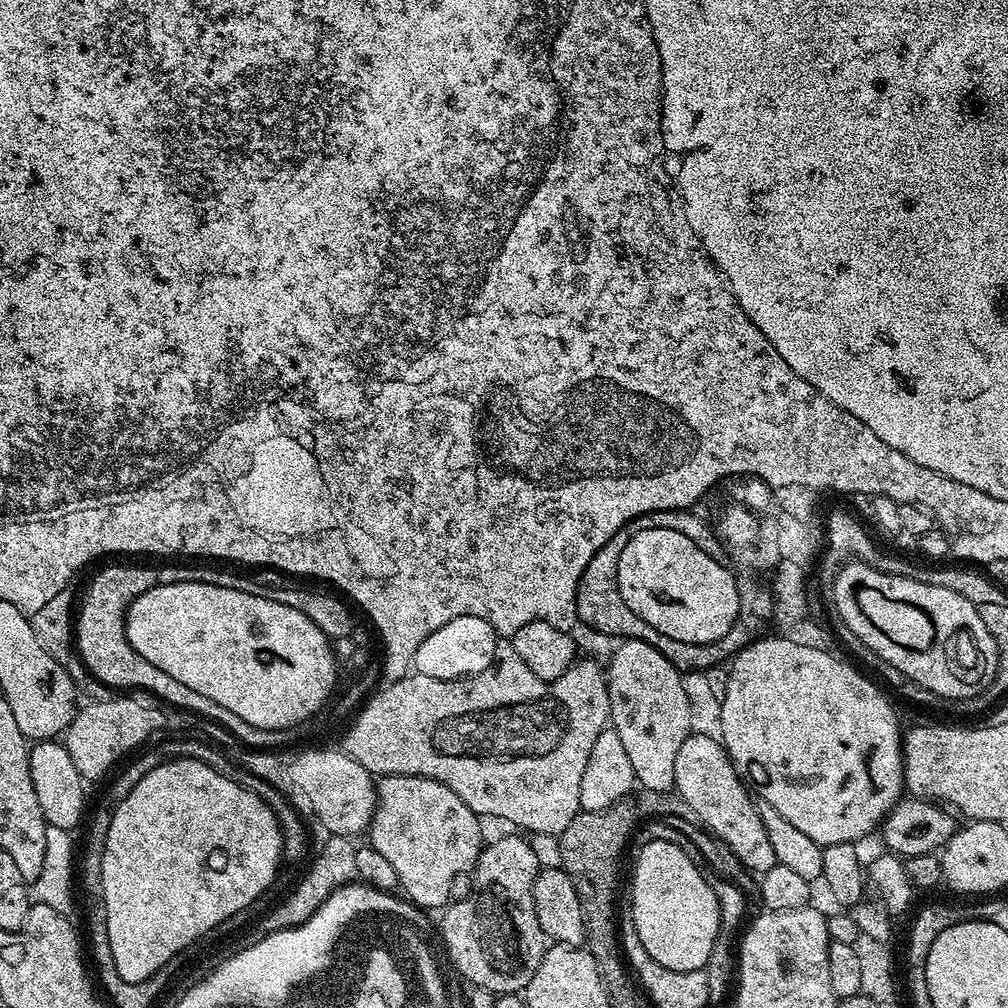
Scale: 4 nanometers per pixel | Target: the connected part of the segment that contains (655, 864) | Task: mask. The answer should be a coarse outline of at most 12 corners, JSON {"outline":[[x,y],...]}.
{"outline":[[672,842],[636,853],[634,930],[666,970],[701,970],[718,898]]}

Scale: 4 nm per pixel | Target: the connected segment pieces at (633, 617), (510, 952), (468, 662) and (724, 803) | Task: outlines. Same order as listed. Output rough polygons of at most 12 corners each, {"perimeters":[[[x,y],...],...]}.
{"perimeters":[[[600,556],[587,563],[576,617],[614,640],[654,646],[670,662],[692,666],[692,643],[661,634],[622,599],[600,588]],[[531,843],[483,845],[444,948],[469,985],[523,993],[546,951]],[[460,615],[418,646],[420,676],[459,680],[496,658],[493,626]],[[688,735],[676,795],[763,874],[777,864],[757,801],[717,737]]]}

